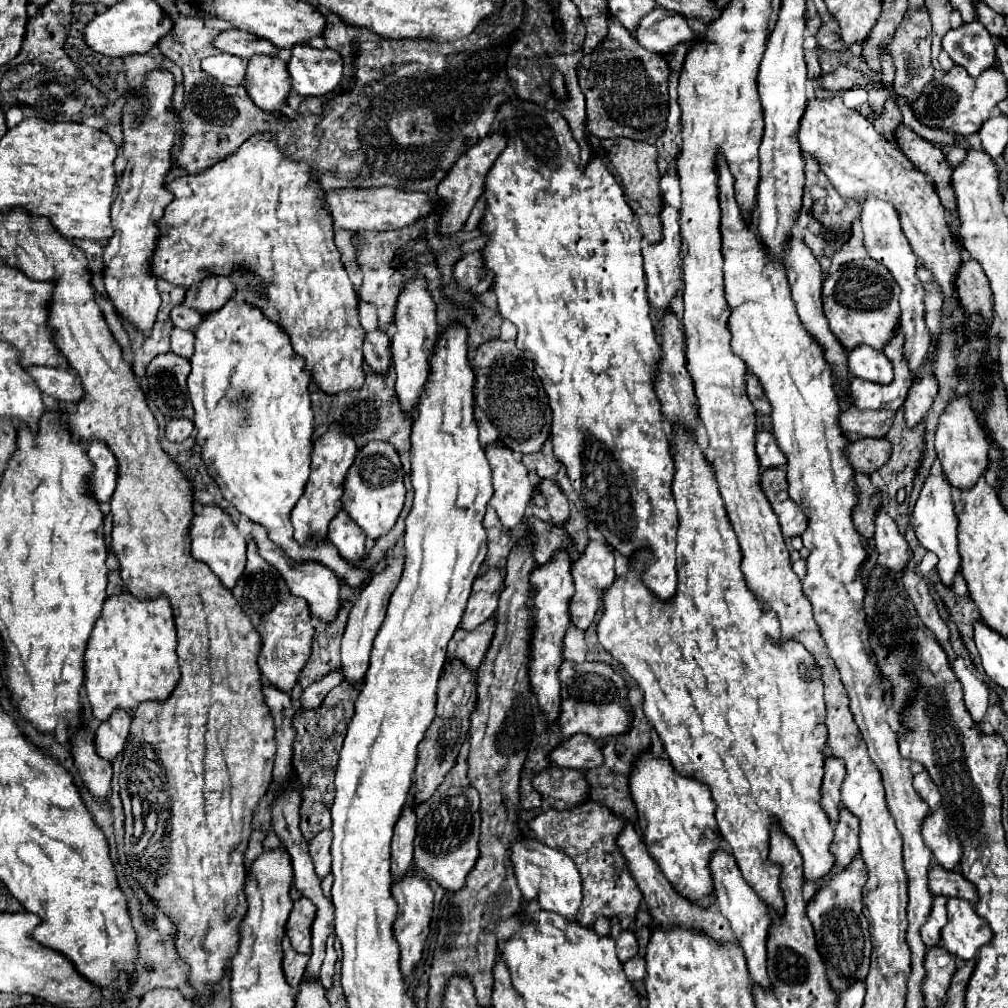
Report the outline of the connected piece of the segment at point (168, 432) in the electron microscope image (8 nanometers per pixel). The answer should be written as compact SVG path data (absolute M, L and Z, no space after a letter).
M171 419L165 429L165 437L169 441L185 441L193 431L191 419Z

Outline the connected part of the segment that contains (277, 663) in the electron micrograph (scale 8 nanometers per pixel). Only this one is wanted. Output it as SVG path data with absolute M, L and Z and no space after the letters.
M249 541L247 547L247 575L237 583L237 587L231 591L241 605L243 613L251 619L253 627L261 635L261 651L259 651L259 669L267 681L281 689L291 691L297 683L301 667L305 667L305 659L311 651L311 639L313 639L313 625L311 625L311 613L305 599L295 597L289 593L289 587L281 579L281 575L275 571L275 567L269 567L259 555L257 547L253 547L253 541Z

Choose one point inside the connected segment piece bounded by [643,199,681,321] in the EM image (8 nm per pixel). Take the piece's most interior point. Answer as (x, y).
(661, 259)

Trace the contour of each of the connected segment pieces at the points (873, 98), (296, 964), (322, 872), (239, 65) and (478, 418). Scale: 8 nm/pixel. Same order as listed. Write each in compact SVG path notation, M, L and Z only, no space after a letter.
M883 85L881 89L873 89L873 91L869 91L869 101L867 101L867 103L873 107L875 113L881 113L885 101L891 99L893 93L895 93L895 91L893 91L891 87L885 87L885 85Z
M285 937L283 939L283 973L291 987L297 987L301 983L301 979L305 975L307 961L309 961L309 955L301 955L301 953L293 951L289 939Z
M317 835L309 841L309 853L319 877L325 877L331 871L331 853L329 853L331 837L333 835Z
M219 53L201 61L203 71L213 75L223 85L241 85L245 81L247 63L235 55Z
M475 403L473 409L475 409L475 423L477 423L477 429L479 429L479 441L481 441L481 445L497 441L499 435L497 435L497 429L493 429L489 417L483 413L483 409L477 403Z

